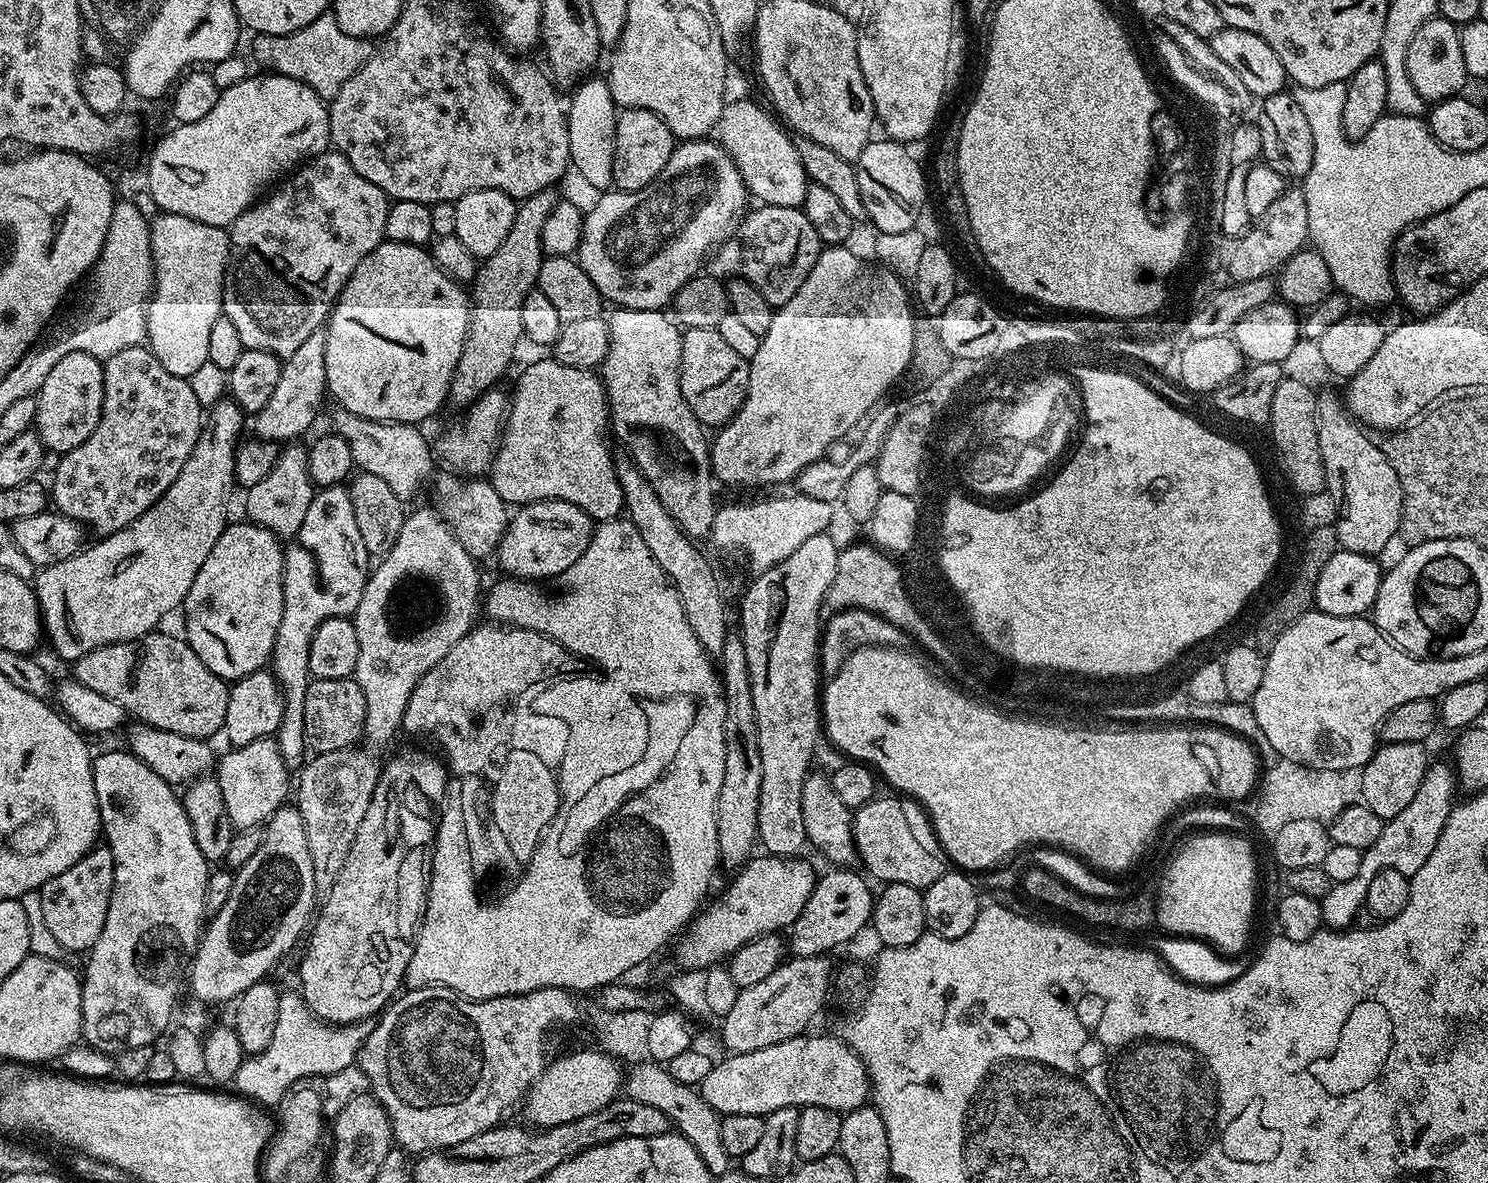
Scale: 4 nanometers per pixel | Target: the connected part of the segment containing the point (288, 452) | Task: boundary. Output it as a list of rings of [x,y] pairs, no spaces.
[[[300,442],[281,447],[274,470],[270,470],[270,474],[266,474],[258,486],[247,489],[243,495],[244,512],[248,515],[245,517],[251,523],[270,530],[275,536],[295,538],[306,518],[306,510],[310,510],[314,495],[314,485],[308,469],[308,448],[300,445]]]

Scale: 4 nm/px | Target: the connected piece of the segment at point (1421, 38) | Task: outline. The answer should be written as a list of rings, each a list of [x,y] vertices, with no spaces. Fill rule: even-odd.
[[[1439,14],[1422,22],[1418,34],[1414,34],[1410,42],[1410,50],[1406,50],[1406,70],[1410,70],[1410,82],[1414,82],[1414,90],[1422,94],[1425,102],[1439,102],[1461,95],[1465,91],[1464,83],[1469,83],[1470,77],[1462,58],[1460,28]]]

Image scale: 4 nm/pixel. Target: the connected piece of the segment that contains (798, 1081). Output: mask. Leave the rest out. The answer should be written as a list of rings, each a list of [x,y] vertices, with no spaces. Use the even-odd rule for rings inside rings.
[[[801,1034],[778,1042],[776,1045],[765,1046],[750,1053],[725,1055],[725,1060],[717,1059],[712,1065],[710,1074],[698,1086],[700,1097],[721,1117],[730,1114],[754,1114],[769,1116],[774,1110],[783,1108],[805,1108],[806,1106],[826,1106],[826,1110],[834,1110],[841,1114],[853,1112],[855,1108],[863,1108],[870,1100],[868,1071],[858,1054],[839,1035],[808,1036]]]

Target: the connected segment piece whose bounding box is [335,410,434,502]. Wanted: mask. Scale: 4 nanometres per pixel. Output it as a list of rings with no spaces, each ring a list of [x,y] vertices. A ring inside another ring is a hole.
[[[343,410],[337,411],[335,431],[341,436],[346,437],[346,442],[350,445],[352,463],[360,472],[369,472],[394,490],[398,498],[405,502],[411,501],[410,498],[424,484],[424,479],[432,472],[432,460],[434,464],[434,448],[426,437],[420,433],[421,429],[414,424],[386,424],[383,420],[367,420],[353,412]]]

